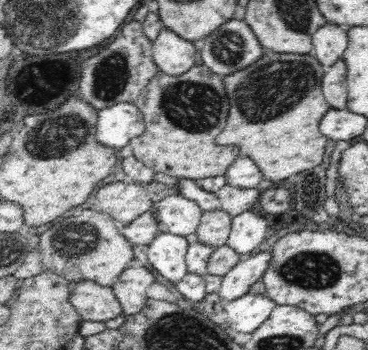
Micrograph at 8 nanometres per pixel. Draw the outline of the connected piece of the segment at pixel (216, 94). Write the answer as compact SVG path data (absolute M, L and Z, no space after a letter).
M205 64L191 67L178 76L159 72L134 104L143 114L145 129L130 141L132 155L156 172L195 180L219 177L238 158L238 149L215 141L225 129L229 101L222 76L212 72Z

